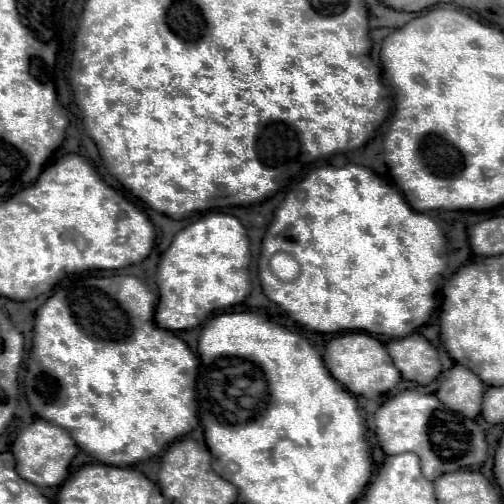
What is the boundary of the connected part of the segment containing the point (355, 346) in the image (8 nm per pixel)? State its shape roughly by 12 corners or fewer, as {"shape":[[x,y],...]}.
{"shape":[[365,332],[333,338],[323,360],[347,392],[377,398],[401,380]]}

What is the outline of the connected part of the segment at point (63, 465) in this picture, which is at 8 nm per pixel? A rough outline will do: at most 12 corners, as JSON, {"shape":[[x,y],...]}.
{"shape":[[37,418],[11,446],[15,470],[35,486],[67,478],[77,444]]}

